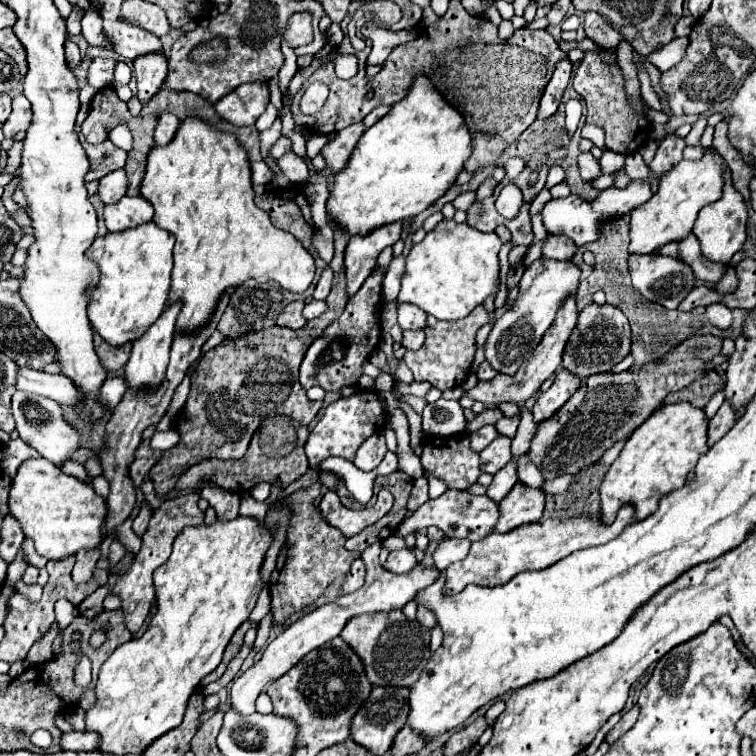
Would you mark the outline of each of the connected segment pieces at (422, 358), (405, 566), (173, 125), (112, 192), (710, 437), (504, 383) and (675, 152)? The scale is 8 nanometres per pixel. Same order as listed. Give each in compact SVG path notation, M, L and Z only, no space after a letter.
M483 305L475 307L471 315L467 315L461 321L439 321L435 317L427 317L427 327L425 327L425 343L419 351L407 351L403 355L403 361L407 367L413 371L415 381L429 381L433 387L445 391L449 387L459 387L463 379L469 373L473 355L475 355L475 333L479 327L489 323L489 313Z
M401 549L401 551L391 551L383 567L391 573L407 573L415 565L417 565L417 559L415 559L413 551L411 549Z
M167 113L159 117L159 125L155 129L155 143L157 145L167 145L171 143L171 139L175 137L175 131L179 129L179 119L175 119L175 115Z
M117 169L109 175L105 175L99 181L99 197L105 205L119 201L127 191L127 176L123 169Z
M723 403L721 409L717 411L717 415L709 421L709 429L707 429L707 441L709 441L709 447L711 447L715 441L719 441L719 439L735 425L735 421L737 421L737 415L733 413L731 405Z
M571 295L571 299L563 301L563 307L559 307L559 315L555 317L555 323L551 325L551 331L547 331L547 335L543 335L539 347L533 351L533 355L521 365L521 369L517 371L517 375L509 377L509 375L495 375L491 381L479 381L473 389L469 389L467 393L471 397L479 397L481 403L491 405L491 403L503 403L503 401L513 401L517 405L523 405L531 395L535 395L539 391L539 387L543 385L545 379L549 379L559 367L561 367L561 355L565 349L565 343L577 323L577 307L575 307L575 295Z
M669 135L661 141L659 149L657 149L657 155L655 159L649 163L649 183L651 183L651 191L655 193L657 187L659 187L659 179L671 171L671 167L675 163L679 163L683 159L683 139L681 137L675 137L675 135Z

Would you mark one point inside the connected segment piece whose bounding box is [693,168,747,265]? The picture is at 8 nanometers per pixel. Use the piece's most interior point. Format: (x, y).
(720, 227)

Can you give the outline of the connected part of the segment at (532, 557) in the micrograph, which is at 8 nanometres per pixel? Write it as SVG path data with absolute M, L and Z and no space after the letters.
M625 505L619 509L617 519L613 525L603 525L599 517L589 517L589 515L581 515L581 517L573 517L573 519L547 519L541 523L531 523L531 525L521 525L515 531L509 533L491 533L487 535L487 539L475 541L469 549L469 555L447 567L445 577L445 595L455 595L461 593L467 585L480 585L485 587L497 587L503 585L513 579L517 573L521 571L539 571L539 569L547 569L549 565L561 561L563 557L571 555L573 551L579 549L587 549L587 547L595 547L595 545L603 545L609 543L611 539L615 539L629 523L631 523L631 513L633 507Z

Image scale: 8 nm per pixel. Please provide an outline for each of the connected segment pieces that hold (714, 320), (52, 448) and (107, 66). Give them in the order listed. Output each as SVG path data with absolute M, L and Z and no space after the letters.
M713 303L711 307L707 307L705 317L707 317L707 321L709 321L711 325L715 325L715 327L717 327L717 329L721 329L721 331L729 329L729 327L731 327L731 323L733 323L731 309L727 309L727 307L725 307L725 305L721 305L721 303Z
M15 391L13 399L11 399L11 409L13 409L13 417L15 417L15 423L17 423L19 437L27 445L37 449L47 461L59 465L75 449L79 449L79 441L81 441L79 433L65 423L61 405L55 403L53 399L47 399L43 395L31 395L31 393L23 393L23 391Z
M111 55L111 57L95 57L91 67L89 67L89 75L87 75L87 81L89 85L97 87L97 89L103 89L111 83L113 79L113 69L115 65L119 63L121 59L117 55Z

